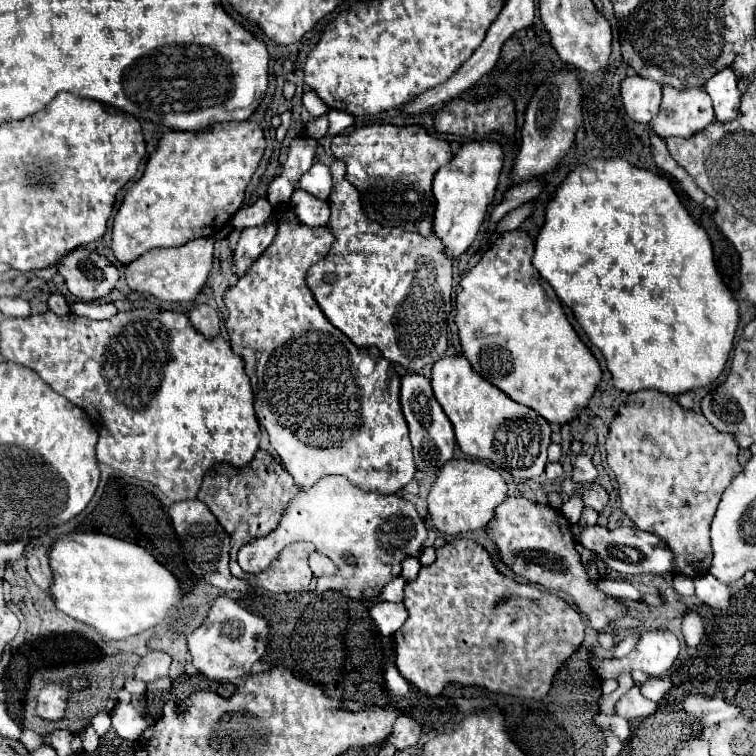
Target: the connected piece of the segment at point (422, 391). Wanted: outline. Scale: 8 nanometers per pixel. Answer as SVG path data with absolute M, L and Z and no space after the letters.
M407 372L401 376L401 390L399 390L399 402L403 416L409 424L411 430L411 444L415 452L415 464L419 470L423 470L427 476L435 476L437 470L453 458L455 450L455 434L453 434L453 424L449 422L447 414L439 406L437 398L433 396L431 390L431 380L425 374L417 372Z

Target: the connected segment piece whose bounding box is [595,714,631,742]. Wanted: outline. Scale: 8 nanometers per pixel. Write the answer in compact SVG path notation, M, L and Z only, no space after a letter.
M597 714L595 716L595 724L597 726L607 726L621 742L625 742L629 738L629 722L625 718L617 718L617 716L603 716L603 714Z

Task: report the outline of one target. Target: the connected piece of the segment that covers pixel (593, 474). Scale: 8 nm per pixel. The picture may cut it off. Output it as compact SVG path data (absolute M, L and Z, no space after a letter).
M579 454L573 468L575 468L575 470L573 470L571 476L573 476L573 480L575 480L577 484L595 482L595 478L597 478L597 468L593 466L593 462L591 462L591 458L589 458L587 454Z

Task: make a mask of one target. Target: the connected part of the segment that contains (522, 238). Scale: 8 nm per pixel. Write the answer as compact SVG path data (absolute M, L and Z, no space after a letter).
M511 230L501 232L493 246L481 256L477 266L469 270L457 288L457 316L459 342L463 356L471 362L473 370L503 390L511 400L533 408L551 424L567 424L591 400L597 384L601 382L601 368L591 350L581 342L579 334L567 320L563 304L553 288L539 276L531 264L535 238L527 232Z

